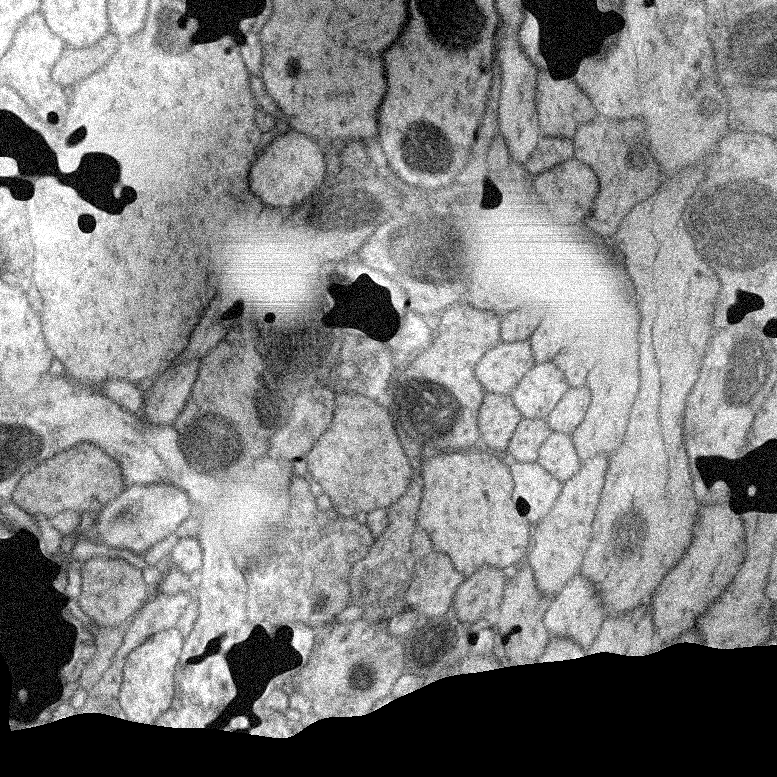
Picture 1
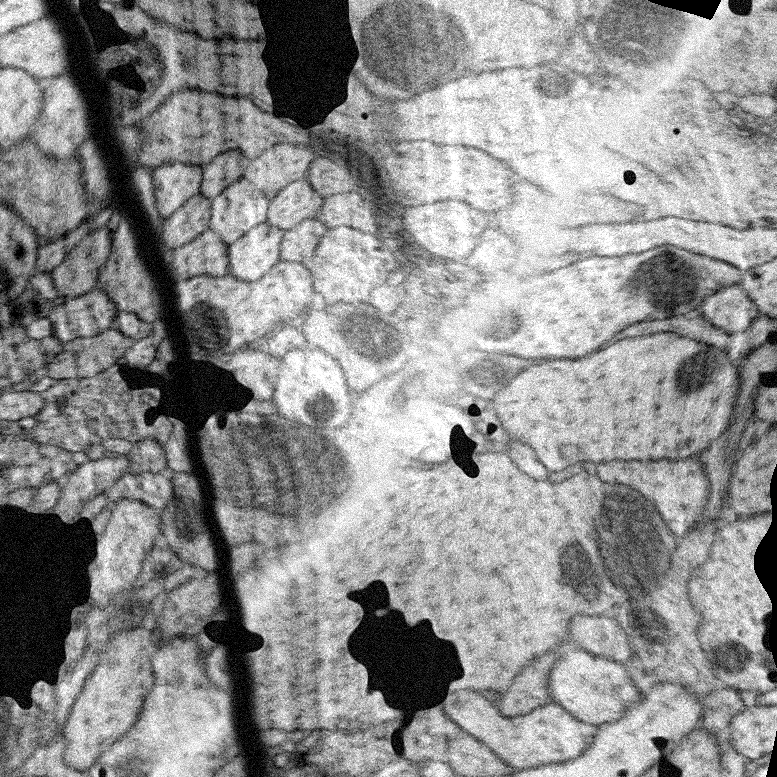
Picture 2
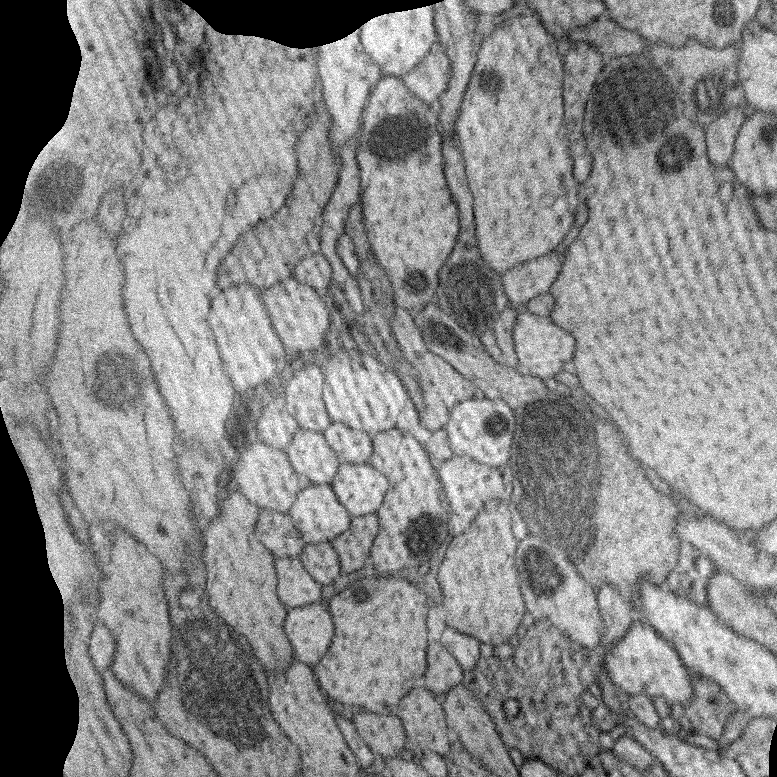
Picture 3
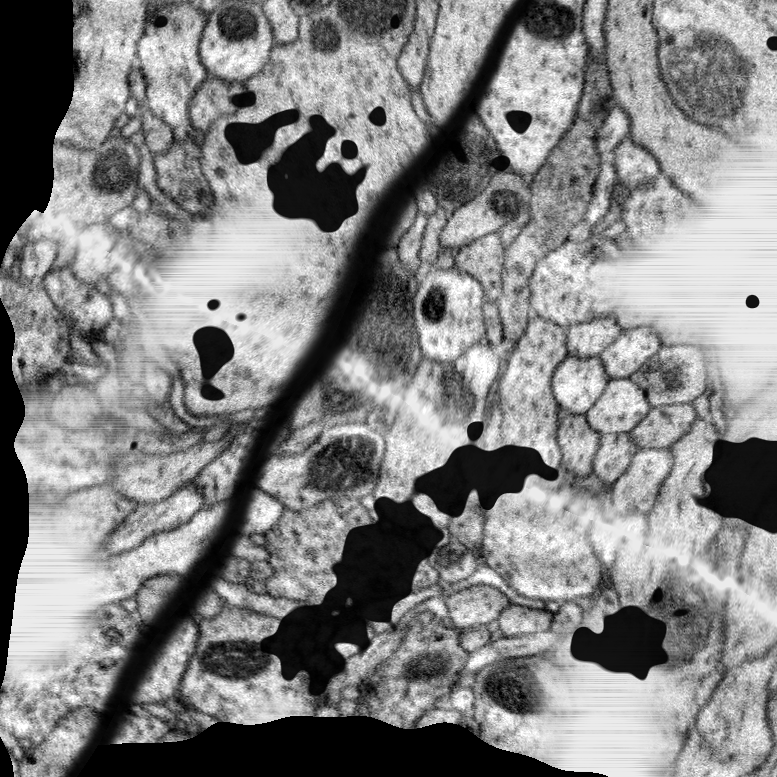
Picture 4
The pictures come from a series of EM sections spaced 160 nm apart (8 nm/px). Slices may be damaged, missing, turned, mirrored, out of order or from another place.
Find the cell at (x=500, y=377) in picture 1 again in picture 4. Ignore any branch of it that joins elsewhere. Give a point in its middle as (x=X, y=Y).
(x=577, y=383)

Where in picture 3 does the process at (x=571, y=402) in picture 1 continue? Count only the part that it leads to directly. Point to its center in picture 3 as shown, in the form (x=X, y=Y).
(x=276, y=529)

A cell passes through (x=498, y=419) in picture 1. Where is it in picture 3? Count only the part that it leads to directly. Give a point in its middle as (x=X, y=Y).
(x=355, y=546)

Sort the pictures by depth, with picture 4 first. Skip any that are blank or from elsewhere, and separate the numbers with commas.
4, 3, 2, 1

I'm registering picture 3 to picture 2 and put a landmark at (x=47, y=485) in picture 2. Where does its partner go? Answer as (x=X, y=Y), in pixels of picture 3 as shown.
(x=642, y=765)

